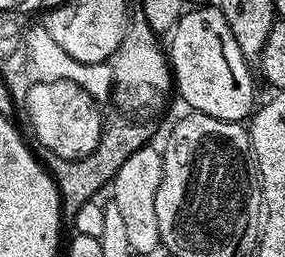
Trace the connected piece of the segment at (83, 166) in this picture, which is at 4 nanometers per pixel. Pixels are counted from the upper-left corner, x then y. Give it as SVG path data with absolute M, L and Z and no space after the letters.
M125 115L119 131L113 131L105 141L103 147L99 149L97 155L89 157L87 163L65 163L59 161L55 157L42 157L40 162L46 171L53 177L53 182L57 184L57 191L61 194L61 214L65 217L72 217L75 213L79 213L79 208L87 205L87 201L98 198L102 193L101 190L108 188L113 182L115 173L119 173L123 161L127 161L127 157L131 157L131 153L135 153L140 147L146 146L154 138L149 129L143 129L137 117L129 117Z

